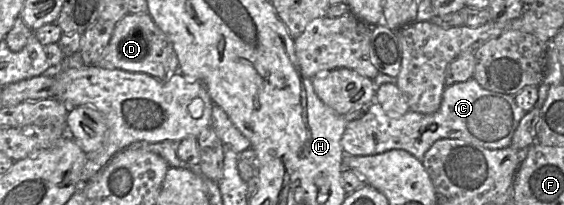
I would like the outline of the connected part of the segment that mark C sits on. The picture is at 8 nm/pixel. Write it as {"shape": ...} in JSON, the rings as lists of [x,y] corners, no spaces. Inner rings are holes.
{"shape":[[[471,78],[445,87],[441,105],[432,114],[409,110],[403,116],[394,118],[385,113],[379,103],[373,101],[362,117],[347,121],[341,146],[344,155],[351,156],[371,156],[401,149],[419,161],[440,139],[460,139],[488,149],[503,149],[511,145],[525,113],[516,104],[514,96],[484,89]]]}

